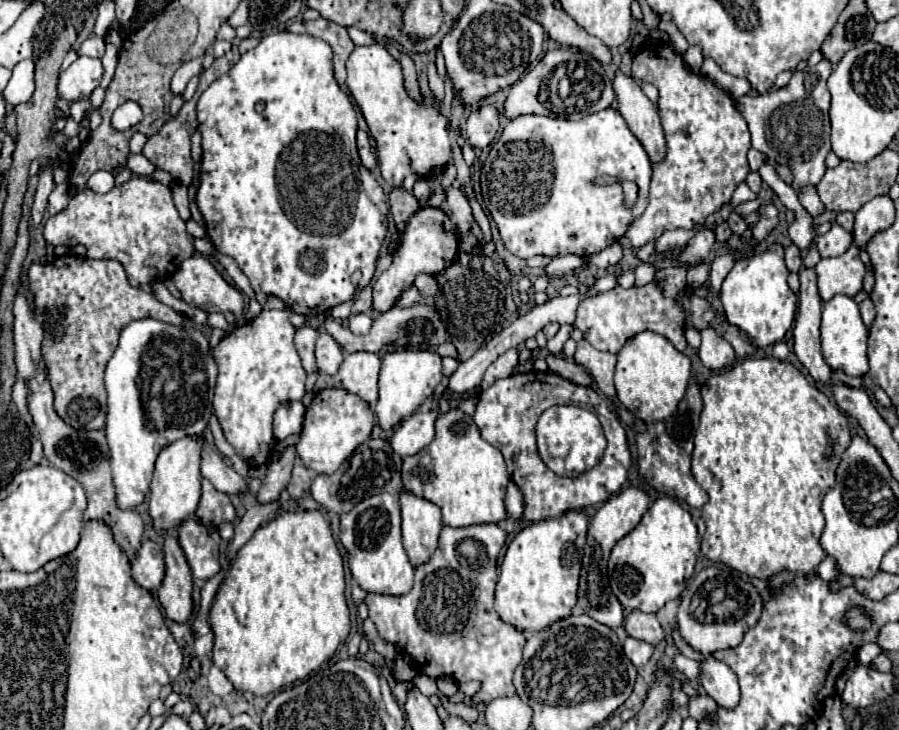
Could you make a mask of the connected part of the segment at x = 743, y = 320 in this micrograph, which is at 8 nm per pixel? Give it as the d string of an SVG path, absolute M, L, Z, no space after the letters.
M770 246L760 254L738 260L722 282L720 300L728 322L736 324L748 336L752 336L758 348L780 342L794 322L796 294L788 286L788 274L790 272L784 264L784 248Z

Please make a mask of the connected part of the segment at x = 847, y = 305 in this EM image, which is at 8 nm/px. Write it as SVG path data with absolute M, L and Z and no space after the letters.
M836 294L822 306L822 326L820 326L820 342L824 360L832 370L842 370L848 376L864 376L868 372L868 358L866 358L866 340L868 330L860 318L858 306L852 298L844 294Z

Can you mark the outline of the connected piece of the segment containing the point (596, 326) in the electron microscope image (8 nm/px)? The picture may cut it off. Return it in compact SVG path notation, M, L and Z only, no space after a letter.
M668 266L668 268L658 270L656 278L666 278L664 290L658 290L654 286L654 282L650 282L642 288L624 290L624 288L616 286L608 292L588 296L586 300L580 302L580 306L576 310L576 322L574 324L584 332L584 338L596 350L608 350L612 354L618 354L620 348L624 346L624 342L642 330L666 334L666 338L678 350L684 350L688 346L686 338L684 338L686 320L684 320L684 312L676 306L676 294L686 288L686 270L676 268L676 266Z

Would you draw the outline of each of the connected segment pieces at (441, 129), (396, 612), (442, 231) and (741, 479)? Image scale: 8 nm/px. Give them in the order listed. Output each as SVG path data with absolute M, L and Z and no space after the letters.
M382 44L356 46L346 60L348 90L368 122L370 136L376 140L376 154L382 178L400 188L402 180L414 172L430 178L446 168L450 160L450 120L438 110L432 98L422 96L422 104L408 96L404 88L404 74L400 62L390 56Z
M474 524L452 528L444 526L438 538L438 548L430 556L430 562L416 566L414 586L408 594L390 596L390 594L368 594L366 604L370 610L370 620L376 624L378 634L396 644L404 654L412 654L414 668L432 676L450 676L458 684L480 680L482 690L478 700L482 704L492 702L494 698L514 696L512 674L514 668L522 662L524 634L514 630L508 622L502 622L494 610L494 588L498 580L498 554L506 542L506 532L498 524Z
M440 208L418 210L410 218L410 222L402 234L402 242L394 254L392 266L374 284L374 310L378 310L378 312L390 310L394 306L394 302L398 300L400 292L414 282L416 274L442 272L446 266L450 266L454 262L456 254L458 254L458 232L456 232L454 224L450 222L450 218Z
M746 358L740 364L734 364L728 372L720 370L712 374L702 386L702 400L704 400L704 408L700 414L700 426L694 436L694 452L692 452L692 474L696 482L708 492L708 502L702 506L702 518L706 522L706 534L702 536L702 554L716 564L724 564L732 570L738 570L750 578L760 578L760 580L768 580L770 576L780 574L784 570L792 574L814 572L816 566L826 558L826 552L820 546L820 536L824 530L824 516L820 510L822 498L834 486L836 468L840 464L844 450L850 446L852 440L852 430L846 416L824 392L812 386L798 368L794 368L790 362L782 362L776 358Z

